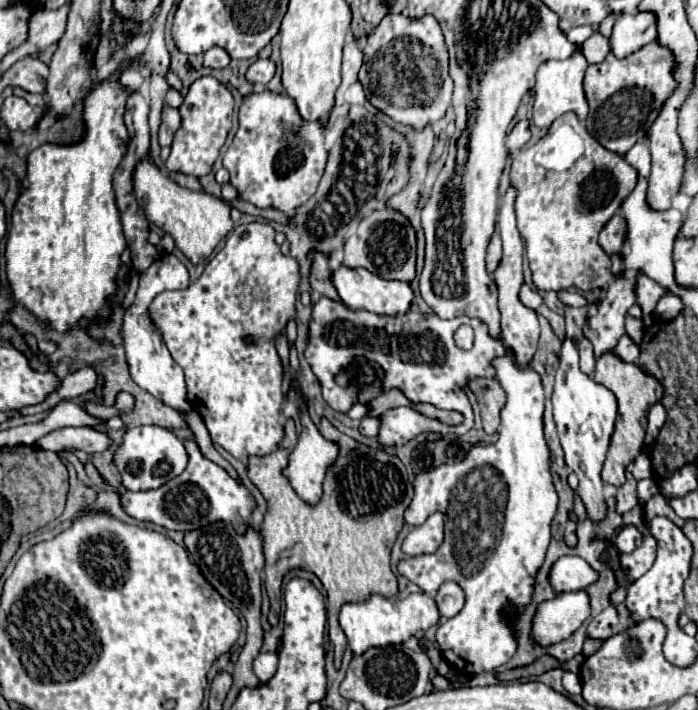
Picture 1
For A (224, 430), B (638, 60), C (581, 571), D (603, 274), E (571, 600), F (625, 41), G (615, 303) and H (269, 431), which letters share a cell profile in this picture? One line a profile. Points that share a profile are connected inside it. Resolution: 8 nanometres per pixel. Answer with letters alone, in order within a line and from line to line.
A H
B
C
D
E
F
G

